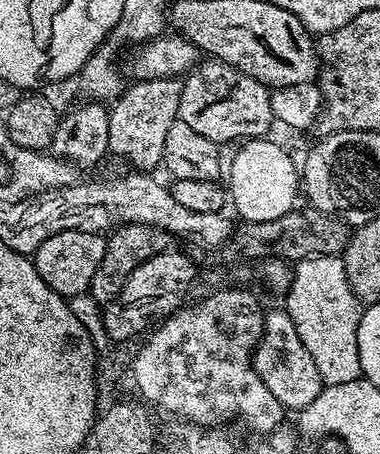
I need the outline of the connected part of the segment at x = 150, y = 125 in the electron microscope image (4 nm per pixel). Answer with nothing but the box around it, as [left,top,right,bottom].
[109,80,183,170]

